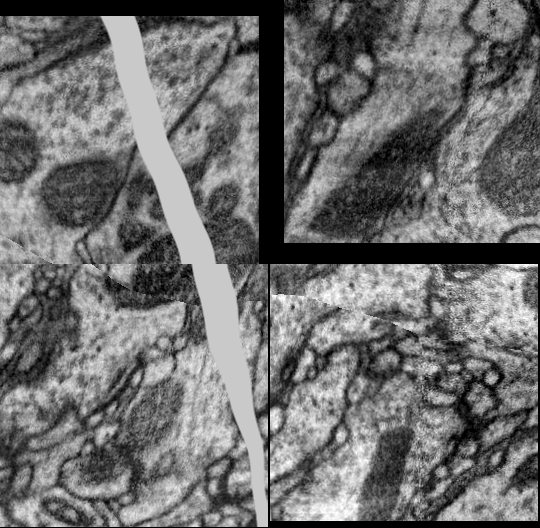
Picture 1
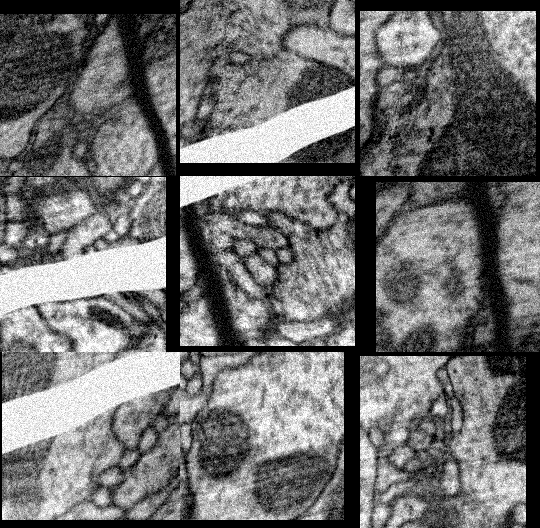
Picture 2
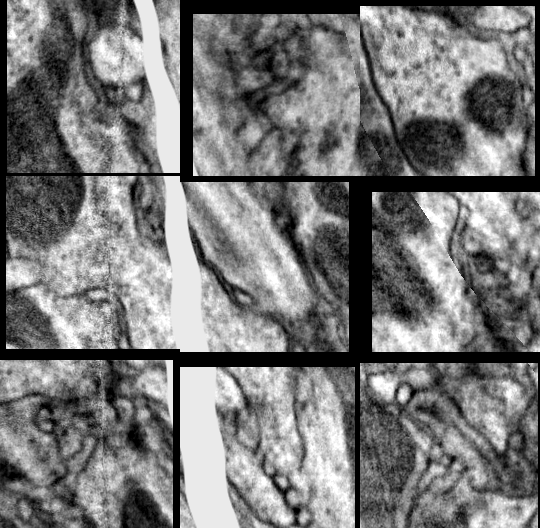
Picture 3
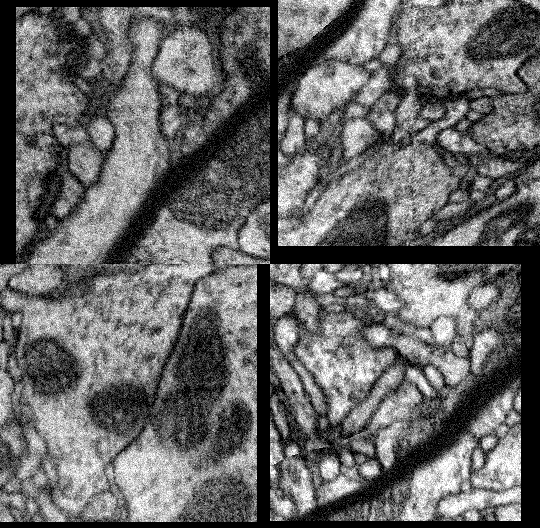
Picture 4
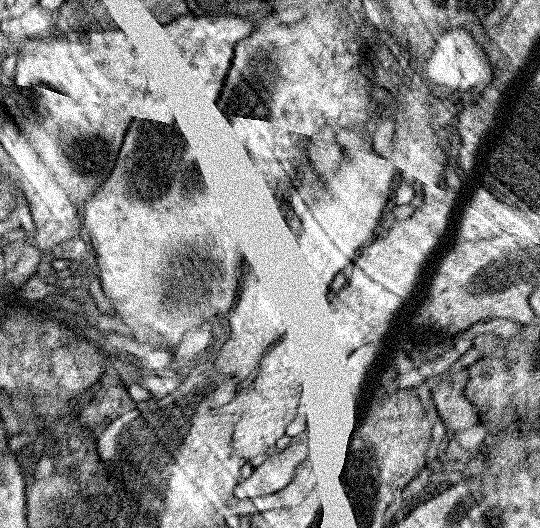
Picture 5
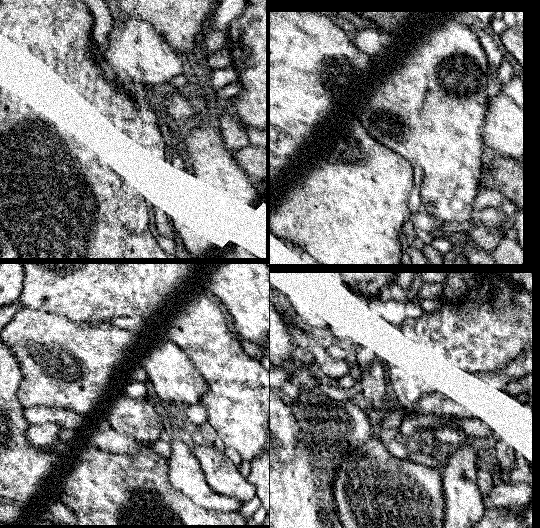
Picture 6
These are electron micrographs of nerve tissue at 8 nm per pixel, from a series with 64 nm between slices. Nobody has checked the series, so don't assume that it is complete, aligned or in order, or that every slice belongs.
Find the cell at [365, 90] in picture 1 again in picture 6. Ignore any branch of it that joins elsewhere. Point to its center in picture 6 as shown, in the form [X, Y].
[255, 161]

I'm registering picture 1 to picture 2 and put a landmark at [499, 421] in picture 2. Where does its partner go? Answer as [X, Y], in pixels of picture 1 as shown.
[143, 270]

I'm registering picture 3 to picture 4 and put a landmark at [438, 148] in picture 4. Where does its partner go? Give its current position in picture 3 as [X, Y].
[81, 458]

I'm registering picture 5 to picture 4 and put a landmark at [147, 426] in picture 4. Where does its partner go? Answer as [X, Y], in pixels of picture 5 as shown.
[113, 176]

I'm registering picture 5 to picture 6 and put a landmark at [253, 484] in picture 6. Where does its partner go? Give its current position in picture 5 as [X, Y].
[238, 486]

